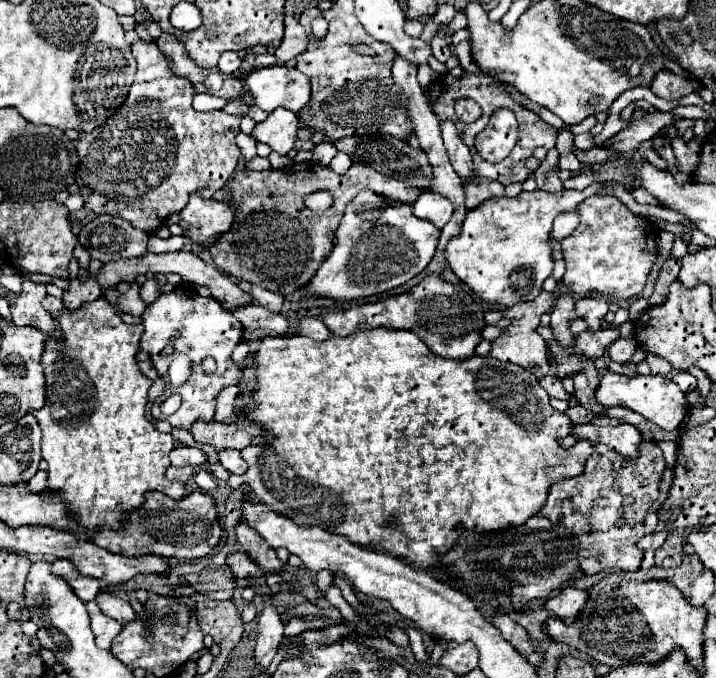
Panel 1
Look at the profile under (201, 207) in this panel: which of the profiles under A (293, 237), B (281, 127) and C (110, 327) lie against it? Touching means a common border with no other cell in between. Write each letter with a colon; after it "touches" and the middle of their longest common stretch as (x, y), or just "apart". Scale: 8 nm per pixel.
A: touches (231, 224)
B: apart
C: apart

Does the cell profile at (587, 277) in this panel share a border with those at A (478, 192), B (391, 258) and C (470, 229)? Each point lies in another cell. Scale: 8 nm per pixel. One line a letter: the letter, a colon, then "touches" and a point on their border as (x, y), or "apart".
A: apart
B: apart
C: touches (586, 198)

